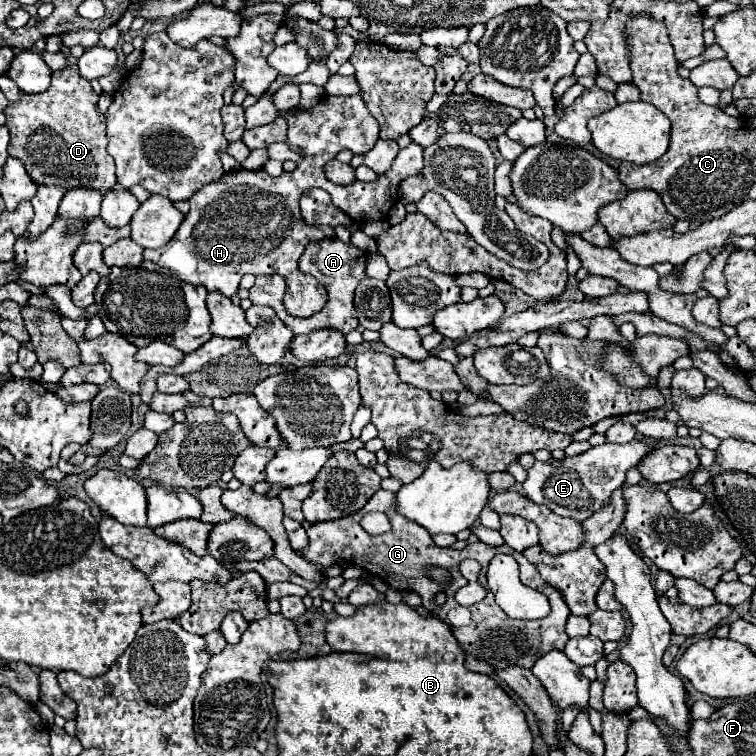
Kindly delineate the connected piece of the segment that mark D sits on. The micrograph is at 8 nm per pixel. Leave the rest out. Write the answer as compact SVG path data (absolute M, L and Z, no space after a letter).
M62 44L60 52L66 56L68 64L64 70L52 72L50 88L46 92L34 94L34 96L22 94L22 98L18 102L8 104L8 108L4 110L6 126L12 136L8 154L12 158L22 160L28 176L38 186L62 186L66 190L90 188L90 190L98 190L98 192L108 192L114 188L116 176L114 176L114 160L106 152L106 144L108 144L106 134L104 134L106 116L98 110L98 94L92 90L90 82L80 76L78 60L70 54L70 48Z

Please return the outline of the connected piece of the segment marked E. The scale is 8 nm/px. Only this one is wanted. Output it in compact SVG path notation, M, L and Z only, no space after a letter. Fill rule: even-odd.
M632 440L630 444L602 444L602 446L594 446L588 452L580 454L580 456L568 456L564 460L550 460L550 462L536 462L532 470L528 470L528 480L522 484L526 490L526 496L536 502L536 504L546 504L552 512L556 512L558 516L566 516L566 518L574 518L578 522L588 520L594 512L602 510L606 504L610 504L612 500L612 492L616 488L620 488L626 480L626 472L634 466L638 466L638 462L642 460L642 456L646 456L650 452L650 448L646 446L646 442L636 442ZM584 490L590 492L590 496L584 496Z

